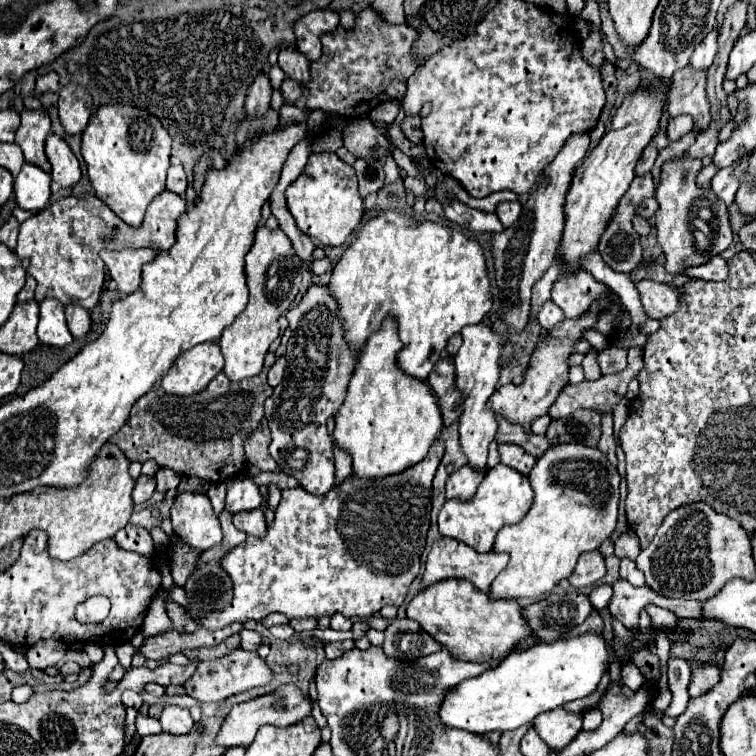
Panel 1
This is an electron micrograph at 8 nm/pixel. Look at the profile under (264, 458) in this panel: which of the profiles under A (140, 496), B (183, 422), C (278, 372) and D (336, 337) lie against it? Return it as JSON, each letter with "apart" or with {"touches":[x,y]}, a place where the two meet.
{"A":"apart","B":{"touches":[246,438]},"C":"apart","D":{"touches":[269,445]}}

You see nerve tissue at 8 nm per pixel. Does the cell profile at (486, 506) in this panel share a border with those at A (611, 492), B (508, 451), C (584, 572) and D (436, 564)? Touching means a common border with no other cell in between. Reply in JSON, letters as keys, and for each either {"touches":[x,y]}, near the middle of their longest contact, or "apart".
{"A":{"touches":[522,516]},"B":{"touches":[513,467]},"C":"apart","D":{"touches":[465,543]}}

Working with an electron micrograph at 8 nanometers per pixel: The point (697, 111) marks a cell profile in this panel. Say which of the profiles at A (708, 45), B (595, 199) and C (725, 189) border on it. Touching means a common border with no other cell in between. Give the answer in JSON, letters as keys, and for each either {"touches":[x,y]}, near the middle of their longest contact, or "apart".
{"A":{"touches":[697,68]},"B":{"touches":[669,91]},"C":"apart"}

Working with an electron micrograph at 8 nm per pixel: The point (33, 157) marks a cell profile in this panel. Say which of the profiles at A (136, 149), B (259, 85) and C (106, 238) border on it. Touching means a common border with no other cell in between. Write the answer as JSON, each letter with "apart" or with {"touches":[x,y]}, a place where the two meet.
{"A":"apart","B":"apart","C":"apart"}

